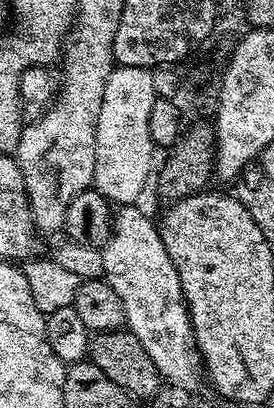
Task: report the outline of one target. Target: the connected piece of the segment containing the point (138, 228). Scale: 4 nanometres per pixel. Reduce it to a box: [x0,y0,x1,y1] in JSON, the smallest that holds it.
[102,204,202,390]

